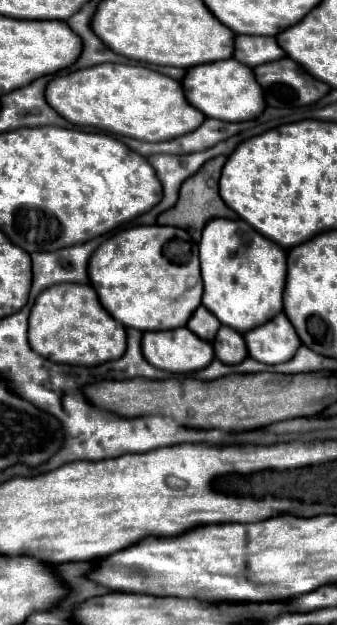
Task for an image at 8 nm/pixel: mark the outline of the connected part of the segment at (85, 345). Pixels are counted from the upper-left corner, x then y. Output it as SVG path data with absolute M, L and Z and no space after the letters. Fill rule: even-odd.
M59 284L43 290L29 314L29 346L43 358L67 366L99 366L121 358L125 352L125 328L99 304L89 284Z

